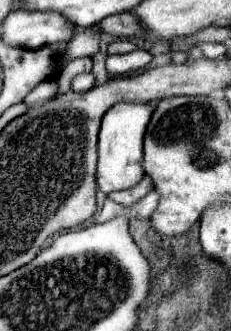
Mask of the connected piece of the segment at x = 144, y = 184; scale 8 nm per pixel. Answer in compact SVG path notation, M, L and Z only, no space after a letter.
M144 176L136 186L132 186L130 190L122 190L110 193L110 198L118 204L124 204L124 206L132 206L136 204L140 198L144 198L148 192L152 190L152 182L148 176Z

